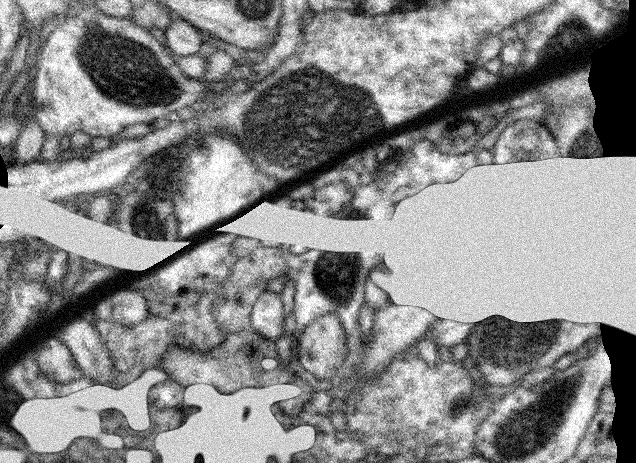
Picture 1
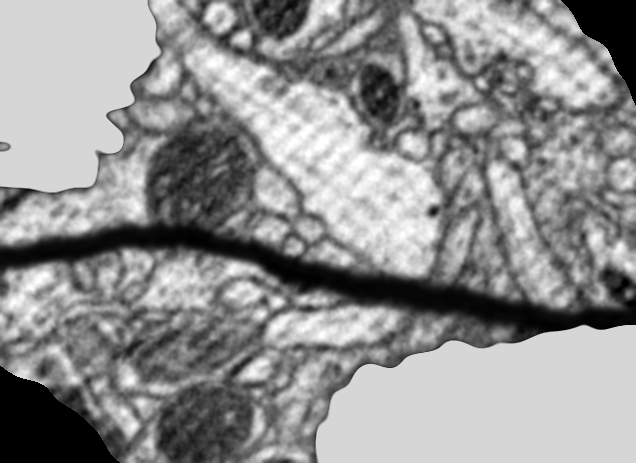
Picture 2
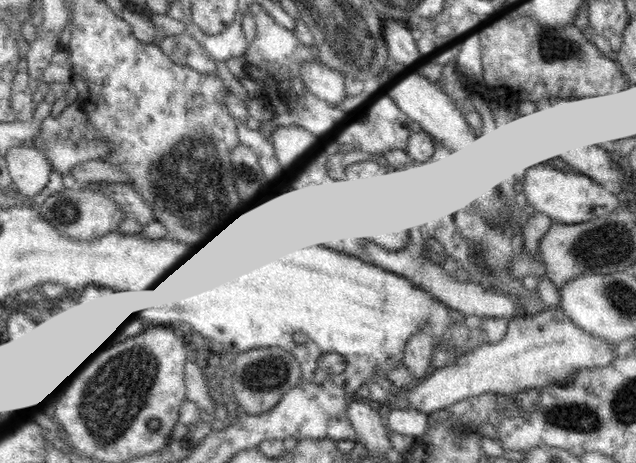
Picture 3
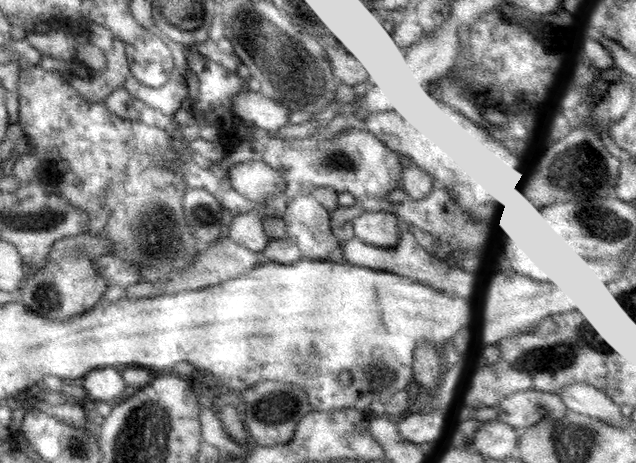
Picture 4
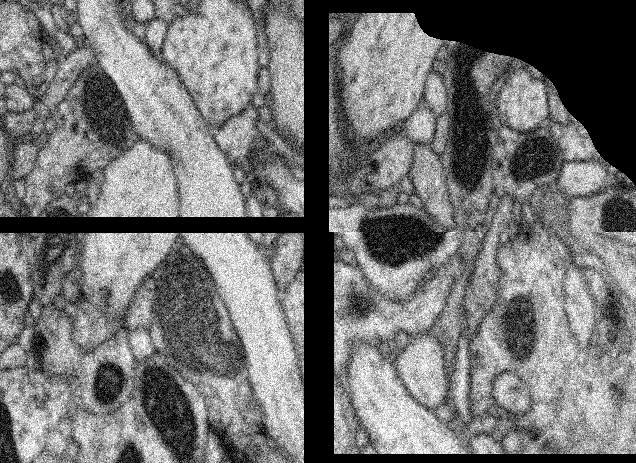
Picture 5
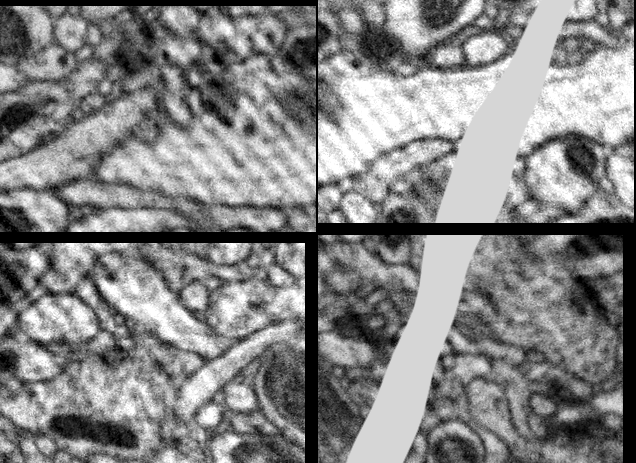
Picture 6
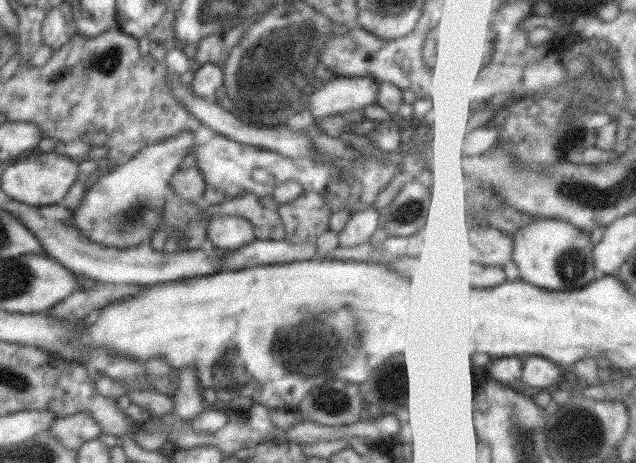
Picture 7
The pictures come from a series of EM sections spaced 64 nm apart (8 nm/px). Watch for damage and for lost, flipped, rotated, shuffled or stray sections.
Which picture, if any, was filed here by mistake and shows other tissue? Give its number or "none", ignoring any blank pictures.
5

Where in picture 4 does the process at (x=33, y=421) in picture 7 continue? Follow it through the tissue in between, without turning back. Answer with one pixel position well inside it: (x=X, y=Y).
(x=583, y=399)

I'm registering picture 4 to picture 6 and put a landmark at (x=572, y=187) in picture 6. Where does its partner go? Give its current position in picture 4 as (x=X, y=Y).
(x=65, y=266)

